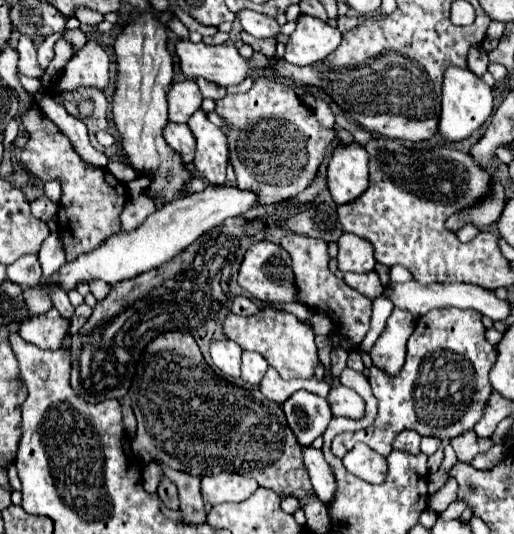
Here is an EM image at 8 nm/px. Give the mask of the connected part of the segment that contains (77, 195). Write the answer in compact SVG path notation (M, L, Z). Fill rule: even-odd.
M34 102L22 114L22 124L28 132L28 144L20 156L24 168L30 174L38 176L42 182L58 180L62 184L62 198L58 208L58 234L66 252L66 260L74 260L78 254L84 254L100 246L100 244L118 230L120 212L124 204L128 204L126 184L116 180L108 170L86 164L70 140L60 132L54 122L50 122L40 106Z

